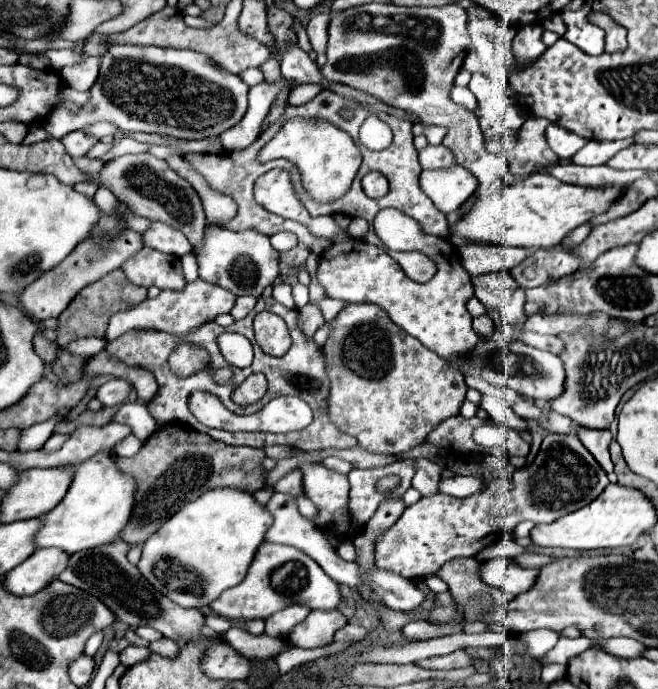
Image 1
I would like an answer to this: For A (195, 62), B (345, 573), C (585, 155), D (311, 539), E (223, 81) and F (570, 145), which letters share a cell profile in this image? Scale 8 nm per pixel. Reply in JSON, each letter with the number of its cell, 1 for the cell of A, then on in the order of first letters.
{"A":1,"B":2,"C":3,"D":2,"E":1,"F":4}

